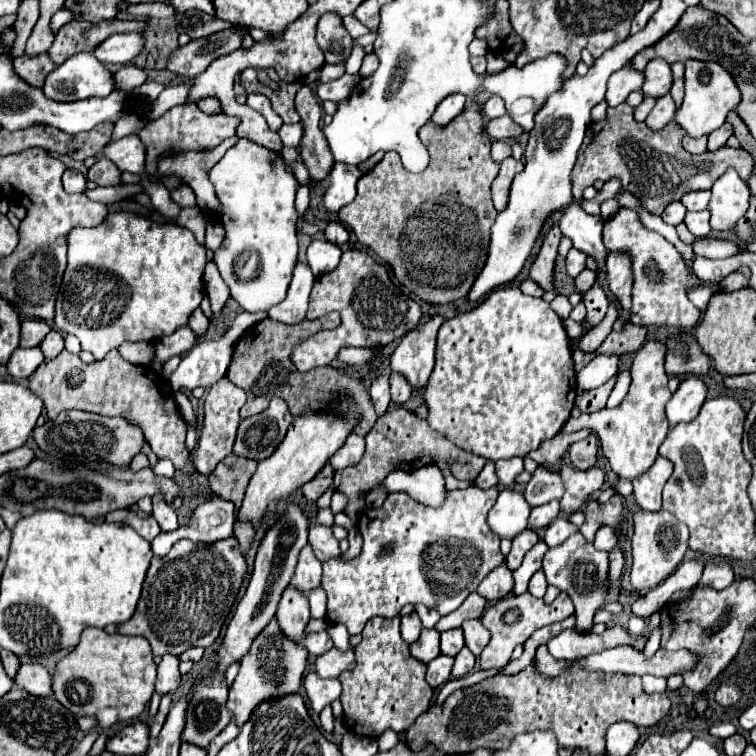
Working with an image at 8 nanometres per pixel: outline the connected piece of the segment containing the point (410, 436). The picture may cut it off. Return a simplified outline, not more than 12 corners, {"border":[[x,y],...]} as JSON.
{"border":[[405,408],[383,414],[361,462],[333,488],[357,522],[365,494],[393,470],[451,460],[471,482],[485,466]]}

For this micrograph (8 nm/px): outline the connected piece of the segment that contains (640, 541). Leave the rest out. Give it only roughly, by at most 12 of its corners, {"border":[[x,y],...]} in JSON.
{"border":[[671,512],[633,514],[631,586],[649,590],[687,552]]}

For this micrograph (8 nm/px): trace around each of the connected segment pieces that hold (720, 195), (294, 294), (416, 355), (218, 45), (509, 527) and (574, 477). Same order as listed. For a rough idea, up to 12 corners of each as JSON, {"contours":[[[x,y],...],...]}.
{"contours":[[[727,170],[711,188],[711,228],[731,230],[747,212],[749,186]],[[297,262],[287,298],[269,310],[273,320],[301,322],[313,282],[309,264]],[[443,316],[407,332],[391,370],[423,390],[435,364]],[[231,28],[173,50],[167,70],[195,78],[241,48]],[[503,488],[489,512],[501,538],[527,528],[531,506],[521,492]],[[561,466],[561,514],[585,506],[605,482],[601,468]]]}

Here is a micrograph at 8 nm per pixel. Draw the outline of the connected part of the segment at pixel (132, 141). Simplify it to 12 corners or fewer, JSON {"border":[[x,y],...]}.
{"border":[[137,134],[107,144],[85,158],[91,168],[101,156],[123,172],[141,174],[145,146]]}

